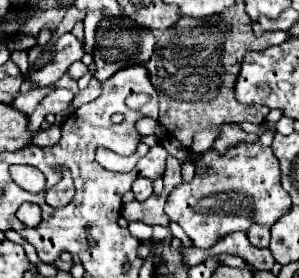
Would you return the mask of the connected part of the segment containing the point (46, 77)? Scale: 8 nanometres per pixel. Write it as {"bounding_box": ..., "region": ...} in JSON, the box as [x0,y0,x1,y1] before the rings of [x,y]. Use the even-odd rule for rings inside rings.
{"bounding_box":[20,33,84,94],"region":[[[72,33],[58,37],[50,47],[34,45],[28,51],[30,61],[30,81],[22,83],[20,93],[25,94],[30,87],[48,87],[54,85],[66,69],[84,57],[84,43],[76,39]]]}

